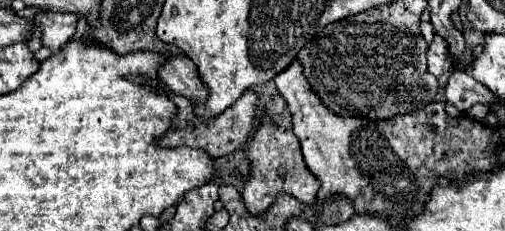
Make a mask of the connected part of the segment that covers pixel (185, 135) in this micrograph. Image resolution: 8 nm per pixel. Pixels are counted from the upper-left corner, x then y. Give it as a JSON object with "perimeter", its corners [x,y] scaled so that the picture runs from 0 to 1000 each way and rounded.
{"perimeter":[[[485,390],[485,407],[461,450],[453,459],[446,485],[438,485],[430,511],[414,511],[414,519],[394,519],[382,485],[378,442],[370,442],[370,424],[354,424],[350,407],[335,398],[335,424],[350,442],[354,494],[343,528],[343,554],[319,597],[319,632],[374,632],[374,641],[398,641],[406,658],[414,658],[422,684],[465,658],[473,632],[481,632],[505,545],[505,485],[509,485],[509,398],[501,390]]]}

